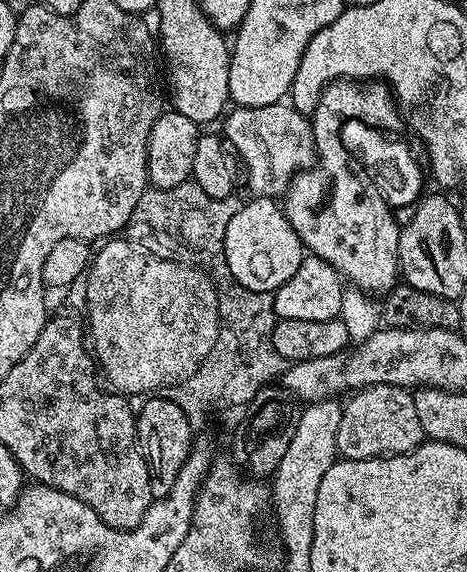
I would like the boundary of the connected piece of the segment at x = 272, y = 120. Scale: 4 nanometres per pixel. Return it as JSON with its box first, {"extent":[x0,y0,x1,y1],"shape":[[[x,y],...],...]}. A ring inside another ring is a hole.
{"extent":[224,101,316,200],"shape":[[[285,101],[268,104],[264,108],[239,106],[225,115],[225,122],[224,137],[235,155],[244,163],[244,182],[246,178],[254,193],[251,195],[266,200],[285,195],[294,175],[299,170],[310,169],[316,161],[311,119]]]}

